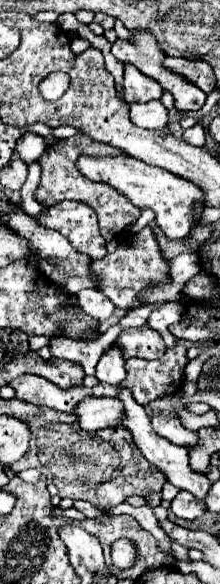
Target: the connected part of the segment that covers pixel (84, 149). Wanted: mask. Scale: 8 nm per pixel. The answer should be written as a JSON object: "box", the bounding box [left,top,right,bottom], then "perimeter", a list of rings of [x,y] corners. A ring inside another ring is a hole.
{"box":[35,136,141,240],"perimeter":[[[71,136],[65,140],[57,140],[55,144],[47,146],[47,150],[37,160],[41,164],[41,182],[39,182],[39,188],[35,192],[35,198],[45,208],[55,206],[63,200],[77,200],[77,202],[91,206],[99,218],[101,236],[105,240],[113,240],[117,234],[121,234],[125,230],[125,226],[133,224],[139,218],[141,210],[135,210],[135,206],[131,206],[131,202],[127,202],[127,198],[117,194],[115,190],[111,190],[107,184],[99,184],[99,182],[91,182],[91,180],[83,178],[75,166],[75,160],[79,154],[105,156],[105,154],[121,154],[121,152],[111,148],[111,146],[103,146],[99,142],[91,142],[91,138],[87,138],[87,136]]]}

